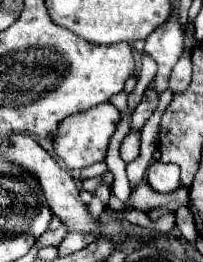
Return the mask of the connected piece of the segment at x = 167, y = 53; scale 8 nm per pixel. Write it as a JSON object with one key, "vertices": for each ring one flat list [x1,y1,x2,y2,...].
{"vertices":[[170,17,168,23,158,27,158,31,152,31,150,37,146,39,144,51,156,61,158,71,154,77,154,85,150,85,158,95,166,91,168,87,168,77,172,67,176,65,184,45,184,29,180,27,176,17]]}

